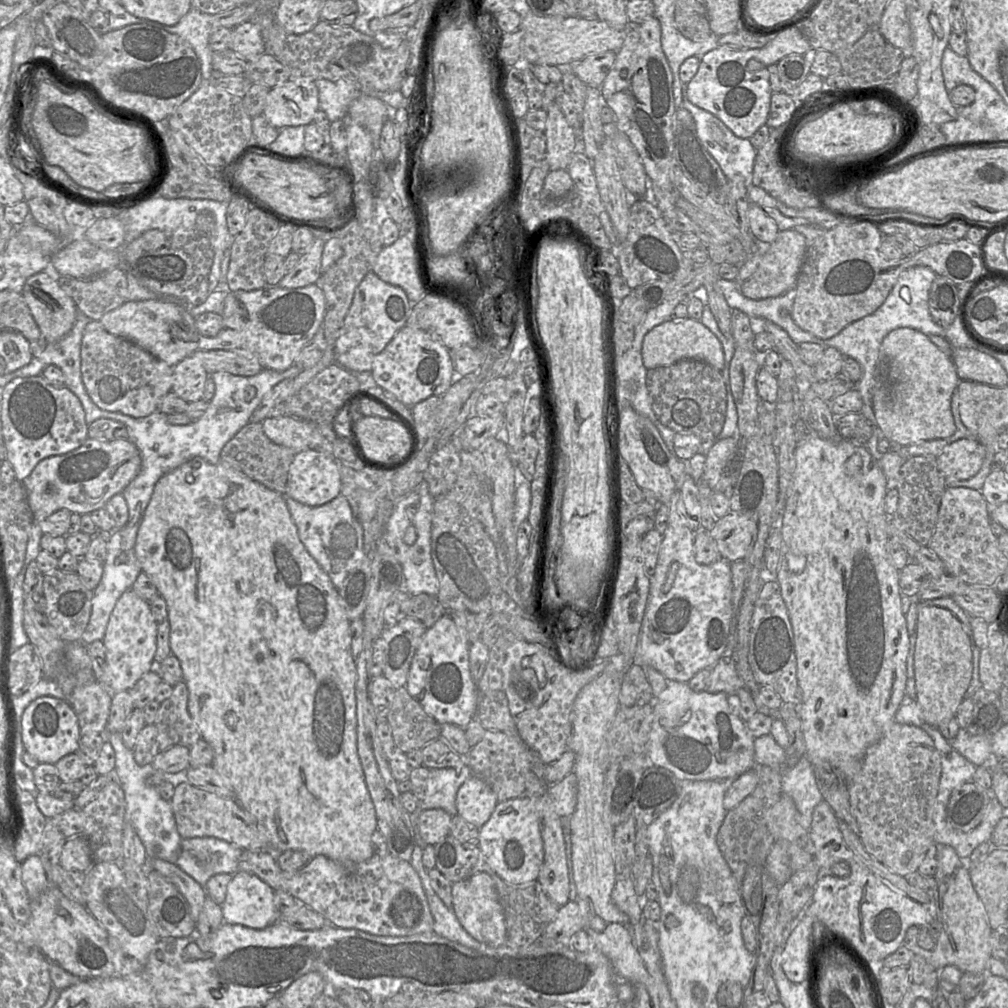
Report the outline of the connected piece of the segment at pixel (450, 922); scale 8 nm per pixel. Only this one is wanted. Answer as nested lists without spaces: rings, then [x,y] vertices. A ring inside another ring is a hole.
[[[415,845],[410,863],[420,877],[434,919],[433,932],[443,938],[475,950],[489,947],[487,944],[475,940],[462,927],[454,911],[446,907],[436,894],[431,887],[428,872],[422,863],[422,854],[423,849]]]

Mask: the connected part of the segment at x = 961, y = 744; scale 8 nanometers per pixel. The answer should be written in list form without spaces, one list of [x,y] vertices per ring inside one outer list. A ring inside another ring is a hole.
[[[959,729],[949,744],[976,767],[984,766],[993,770],[999,763],[992,754],[990,739],[991,737],[970,735],[966,729]]]

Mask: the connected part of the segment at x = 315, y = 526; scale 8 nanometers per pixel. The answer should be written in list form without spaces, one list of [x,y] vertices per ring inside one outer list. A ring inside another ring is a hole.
[[[339,494],[326,504],[308,506],[289,496],[284,496],[305,549],[328,574],[332,584],[338,589],[347,575],[365,559],[363,528],[353,514],[348,500]]]

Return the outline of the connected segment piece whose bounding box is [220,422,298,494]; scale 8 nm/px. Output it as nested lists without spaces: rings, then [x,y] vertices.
[[[248,422],[224,445],[220,462],[234,467],[271,490],[285,494],[290,465],[296,453],[270,440],[263,431],[262,422]]]

